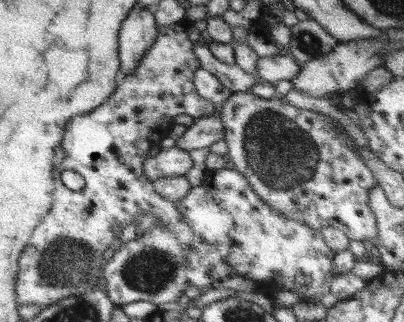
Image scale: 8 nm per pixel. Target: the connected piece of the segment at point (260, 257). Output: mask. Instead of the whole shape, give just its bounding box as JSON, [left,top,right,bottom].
[176,168,367,300]

